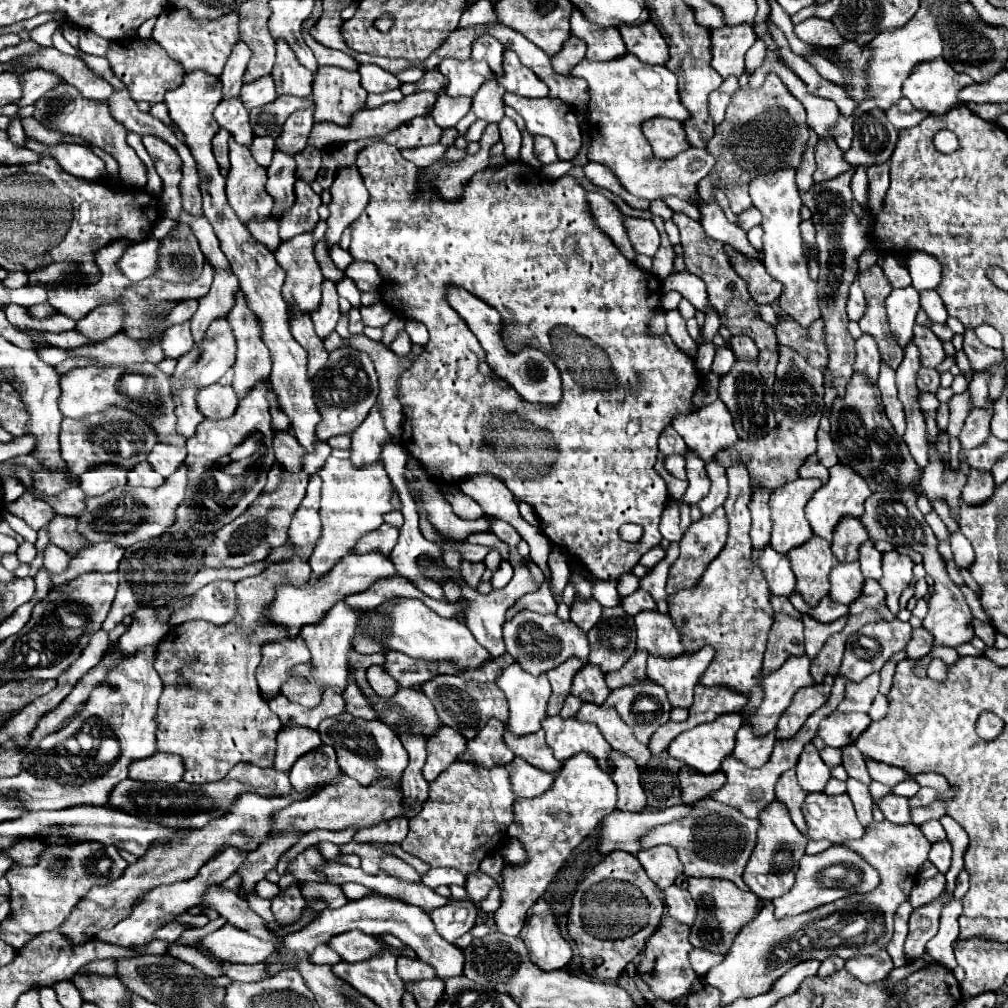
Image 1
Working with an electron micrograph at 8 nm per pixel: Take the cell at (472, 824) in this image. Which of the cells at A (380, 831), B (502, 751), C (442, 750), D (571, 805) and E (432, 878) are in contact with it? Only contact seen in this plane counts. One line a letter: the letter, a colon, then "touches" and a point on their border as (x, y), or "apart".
A: touches (407, 832)
B: touches (480, 766)
C: touches (444, 771)
D: touches (514, 819)
E: touches (450, 867)

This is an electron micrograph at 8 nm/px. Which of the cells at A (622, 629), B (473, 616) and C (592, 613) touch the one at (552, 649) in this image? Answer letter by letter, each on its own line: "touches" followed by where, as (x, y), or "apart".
A: touches (589, 648)
B: touches (503, 636)
C: touches (577, 626)

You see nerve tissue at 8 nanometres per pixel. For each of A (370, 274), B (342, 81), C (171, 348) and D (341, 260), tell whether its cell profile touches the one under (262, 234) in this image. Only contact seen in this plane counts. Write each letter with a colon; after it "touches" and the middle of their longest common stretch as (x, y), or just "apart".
A: apart
B: apart
C: apart
D: apart

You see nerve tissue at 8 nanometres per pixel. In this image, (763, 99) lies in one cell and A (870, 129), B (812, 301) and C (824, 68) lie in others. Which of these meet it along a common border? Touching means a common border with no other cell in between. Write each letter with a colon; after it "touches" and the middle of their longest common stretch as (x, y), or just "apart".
A: apart
B: touches (761, 174)
C: apart

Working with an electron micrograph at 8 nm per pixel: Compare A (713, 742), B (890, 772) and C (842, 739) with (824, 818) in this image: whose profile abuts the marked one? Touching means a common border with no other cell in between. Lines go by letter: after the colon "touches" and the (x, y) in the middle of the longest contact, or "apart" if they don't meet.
A: apart
B: apart
C: apart

